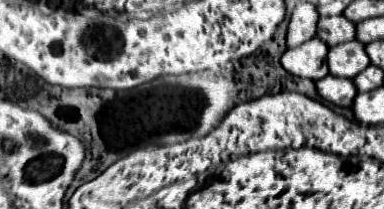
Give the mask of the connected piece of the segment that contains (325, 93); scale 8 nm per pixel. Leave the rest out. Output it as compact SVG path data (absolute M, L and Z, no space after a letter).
M331 74L325 76L323 80L317 80L315 88L323 100L327 100L335 106L343 106L343 108L351 108L353 98L357 96L357 88L351 80L337 78Z

